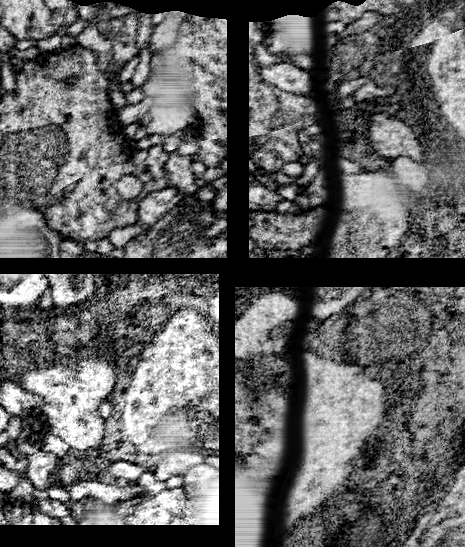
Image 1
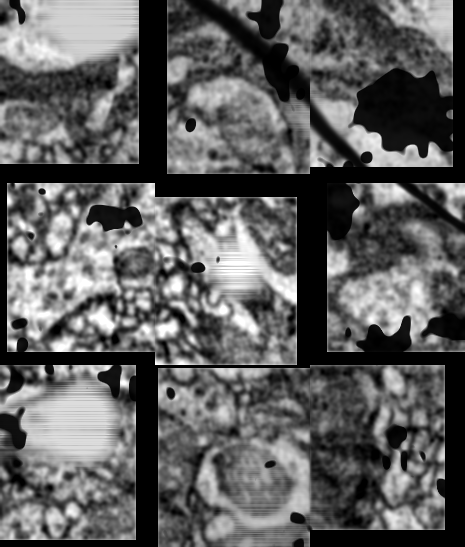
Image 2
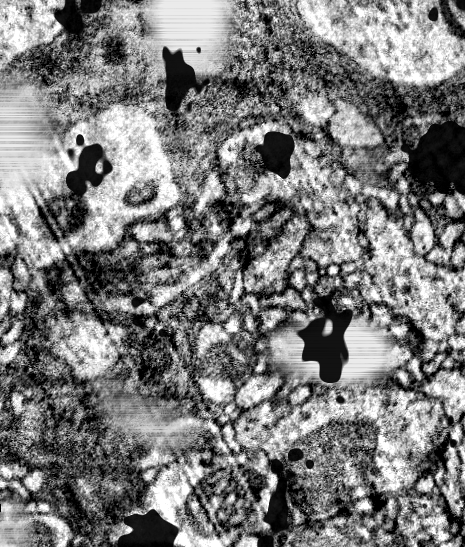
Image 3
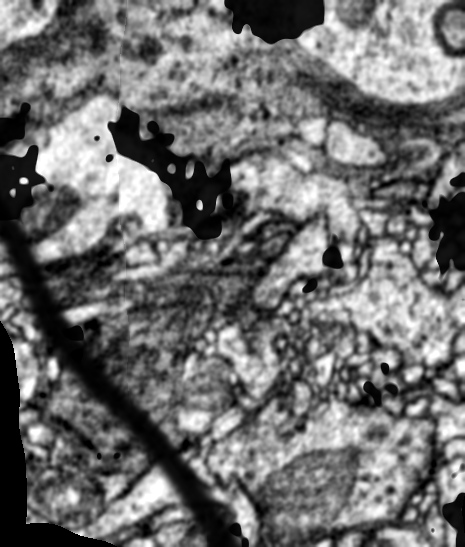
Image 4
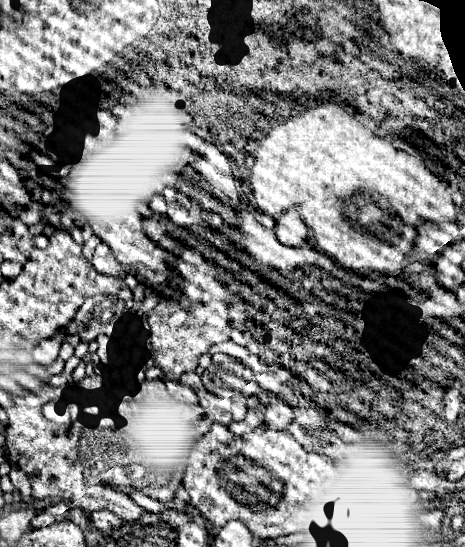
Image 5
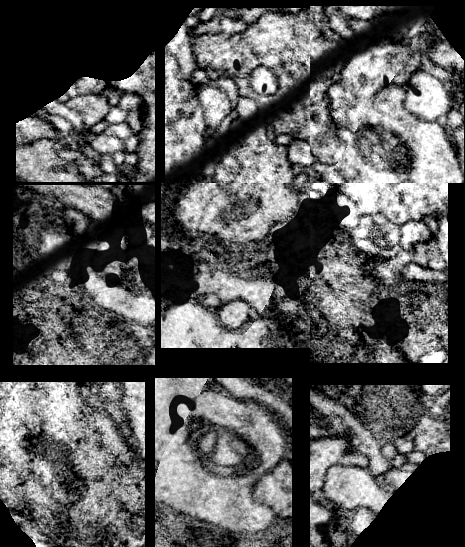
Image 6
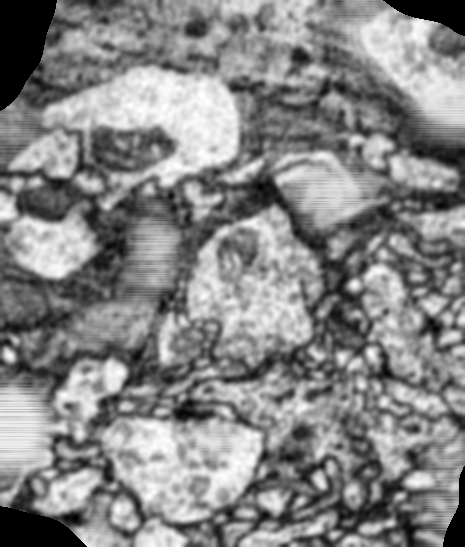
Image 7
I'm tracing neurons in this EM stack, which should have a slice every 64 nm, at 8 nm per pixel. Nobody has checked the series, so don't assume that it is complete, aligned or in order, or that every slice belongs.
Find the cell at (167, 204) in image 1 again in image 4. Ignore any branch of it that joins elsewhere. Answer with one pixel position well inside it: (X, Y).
(234, 417)

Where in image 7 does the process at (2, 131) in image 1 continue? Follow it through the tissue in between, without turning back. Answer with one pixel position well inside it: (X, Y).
(304, 420)

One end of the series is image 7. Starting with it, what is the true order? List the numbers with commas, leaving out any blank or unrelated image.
7, 6, 5, 4, 3, 2, 1

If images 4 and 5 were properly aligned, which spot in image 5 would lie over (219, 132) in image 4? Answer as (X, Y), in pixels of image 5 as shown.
(217, 116)

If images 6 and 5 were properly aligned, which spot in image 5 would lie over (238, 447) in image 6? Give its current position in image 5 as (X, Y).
(369, 226)

